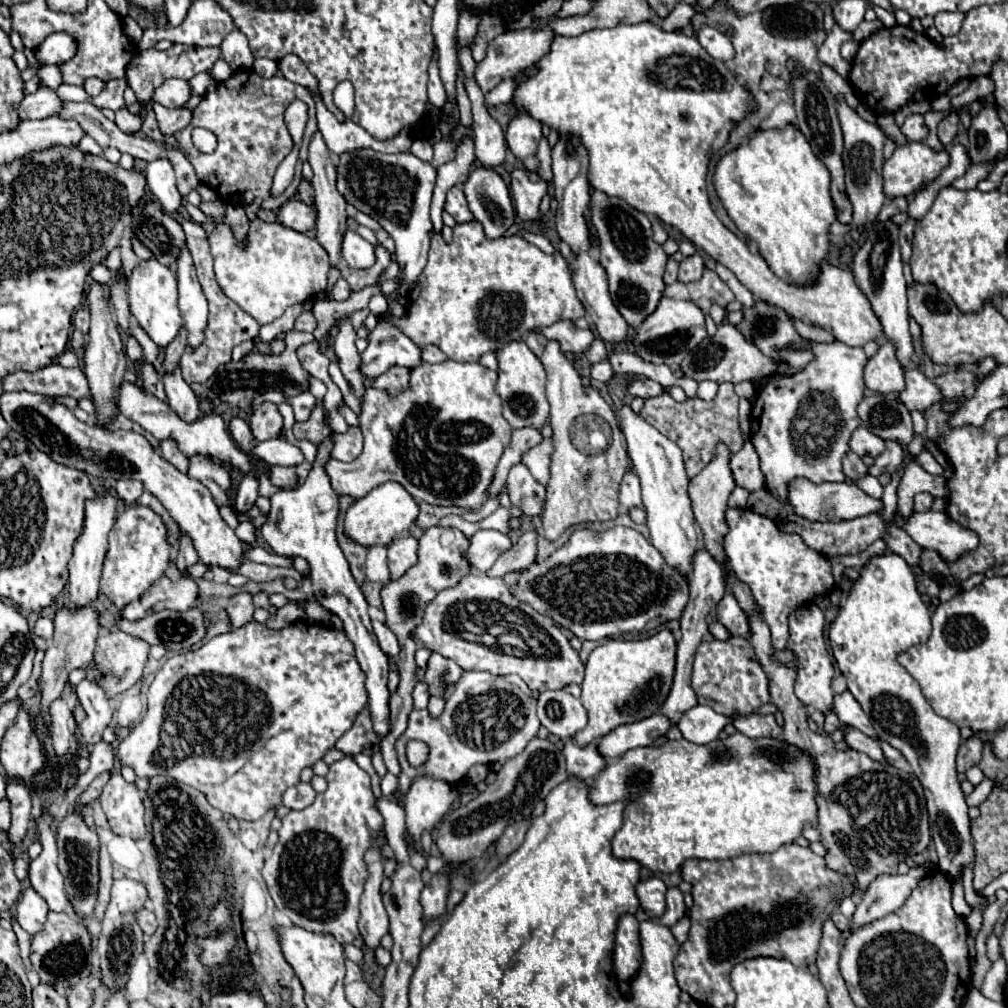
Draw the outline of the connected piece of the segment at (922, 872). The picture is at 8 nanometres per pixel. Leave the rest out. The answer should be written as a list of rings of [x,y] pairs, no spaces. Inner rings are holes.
[[[933,864],[931,870],[919,866],[911,868],[905,876],[901,874],[881,874],[877,880],[873,880],[867,890],[861,896],[861,902],[857,904],[857,910],[851,920],[851,928],[871,924],[873,920],[879,920],[891,912],[895,912],[909,894],[917,888],[917,884],[931,872],[937,870],[937,864]]]

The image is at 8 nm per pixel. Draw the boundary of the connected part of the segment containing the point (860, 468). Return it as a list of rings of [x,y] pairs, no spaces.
[[[847,452],[843,456],[843,474],[849,480],[861,480],[863,476],[867,476],[867,466],[861,462],[861,458],[855,452]]]

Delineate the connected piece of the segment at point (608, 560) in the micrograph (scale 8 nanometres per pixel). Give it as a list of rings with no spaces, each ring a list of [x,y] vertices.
[[[613,526],[605,532],[575,530],[549,558],[521,570],[513,596],[571,630],[581,640],[639,634],[645,626],[679,620],[689,602],[689,584],[637,530]]]

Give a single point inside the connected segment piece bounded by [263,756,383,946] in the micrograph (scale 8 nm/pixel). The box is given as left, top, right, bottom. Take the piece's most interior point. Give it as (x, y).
(316, 874)

